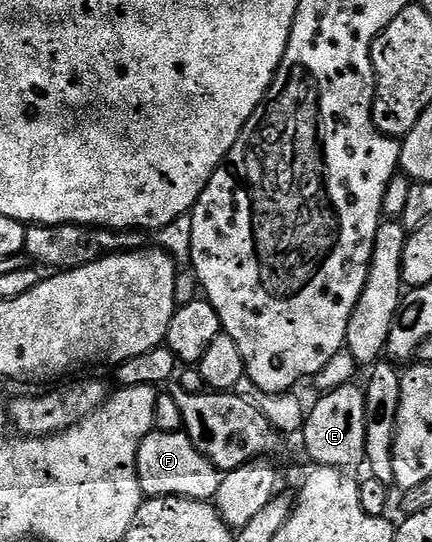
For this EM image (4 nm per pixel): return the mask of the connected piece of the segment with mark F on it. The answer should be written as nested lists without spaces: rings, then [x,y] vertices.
[[[183,432],[174,434],[150,433],[142,440],[142,444],[138,448],[138,480],[140,481],[140,492],[141,495],[147,496],[148,498],[198,498],[201,500],[212,500],[215,499],[218,488],[220,487],[221,477],[221,471],[216,470],[214,464],[210,464],[210,460],[206,460],[206,456],[202,456],[202,452],[198,452],[198,448],[194,448],[194,444],[189,440],[188,435]]]

